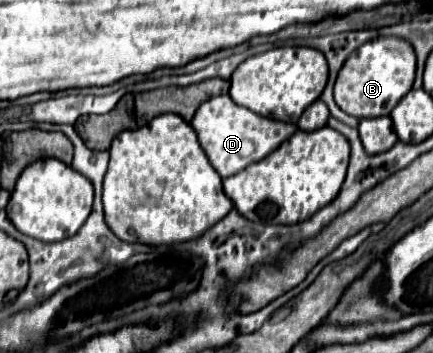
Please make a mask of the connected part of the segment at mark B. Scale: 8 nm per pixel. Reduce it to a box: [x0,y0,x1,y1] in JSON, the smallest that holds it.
[334,37,416,119]

